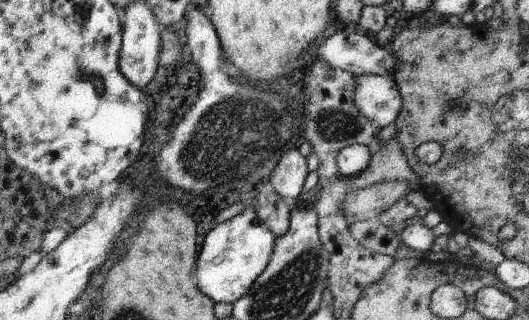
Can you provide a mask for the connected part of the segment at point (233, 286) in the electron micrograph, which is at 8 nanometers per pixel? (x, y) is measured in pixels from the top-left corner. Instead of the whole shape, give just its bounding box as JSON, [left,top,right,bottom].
[197,205,276,302]

